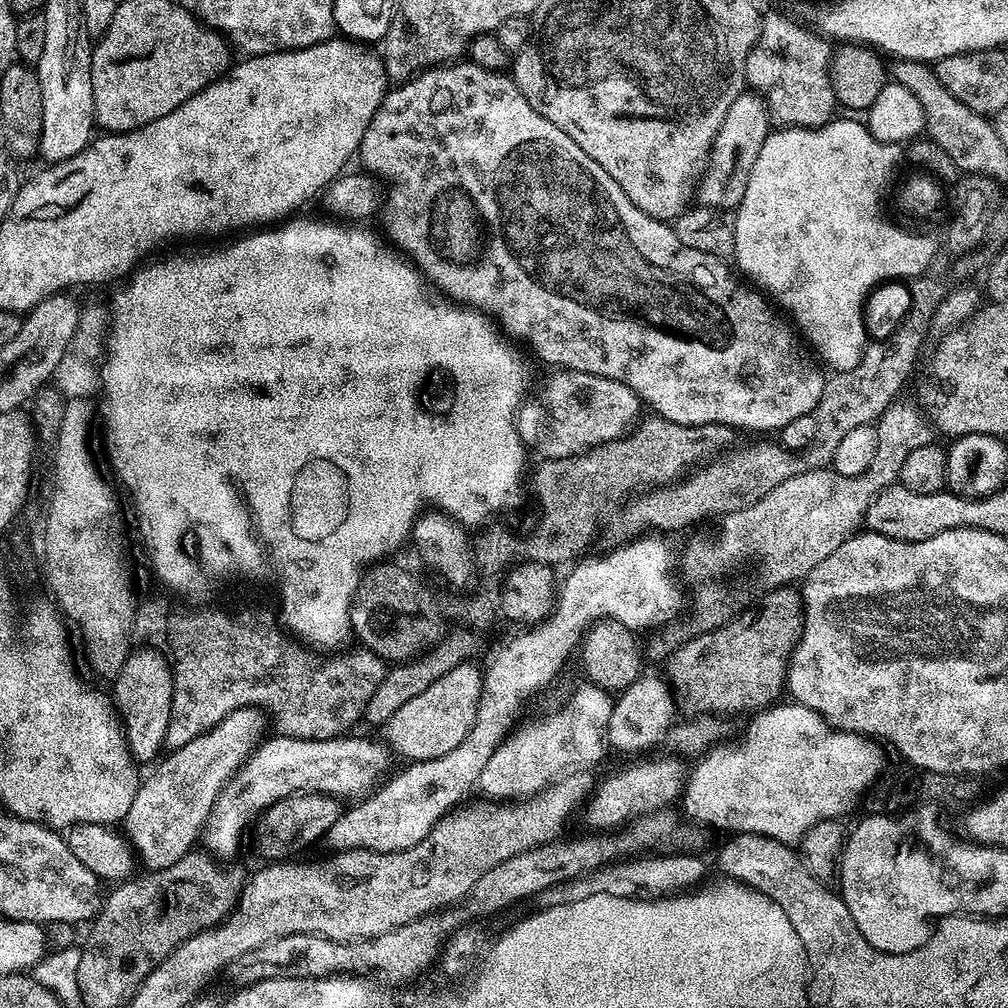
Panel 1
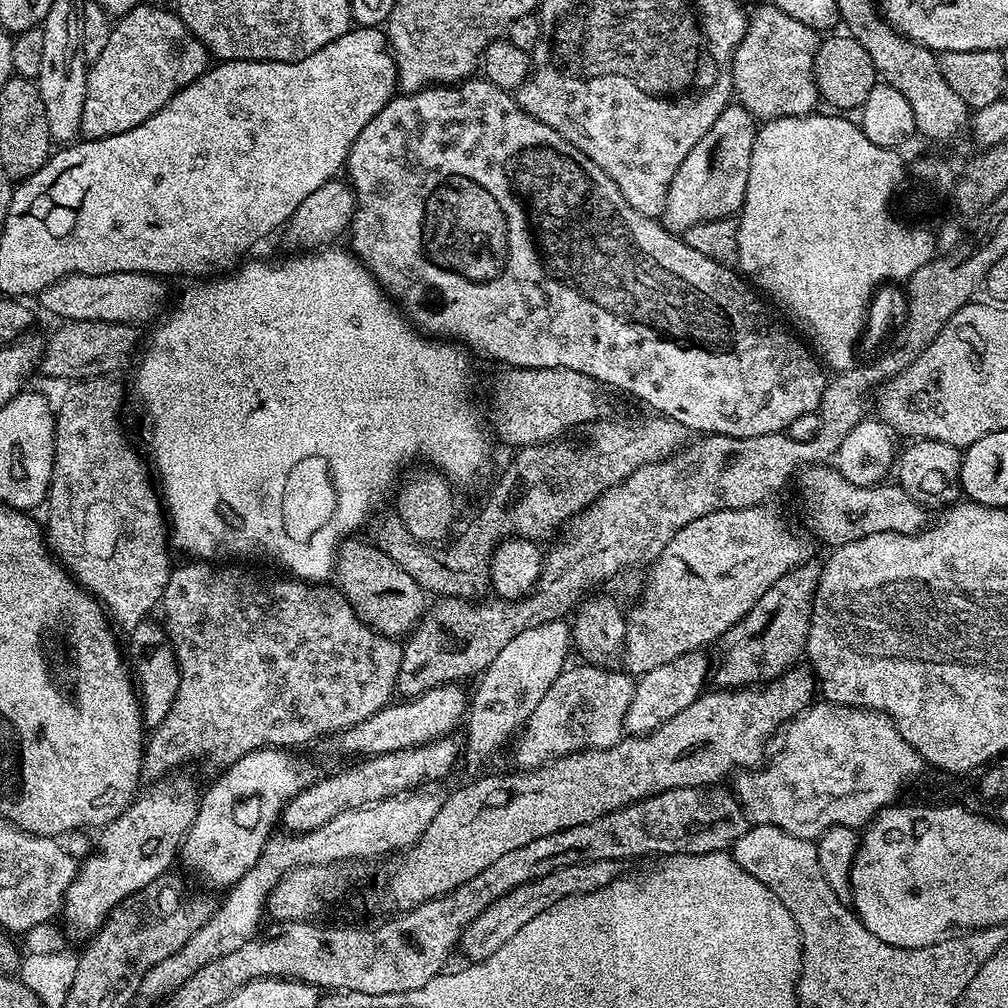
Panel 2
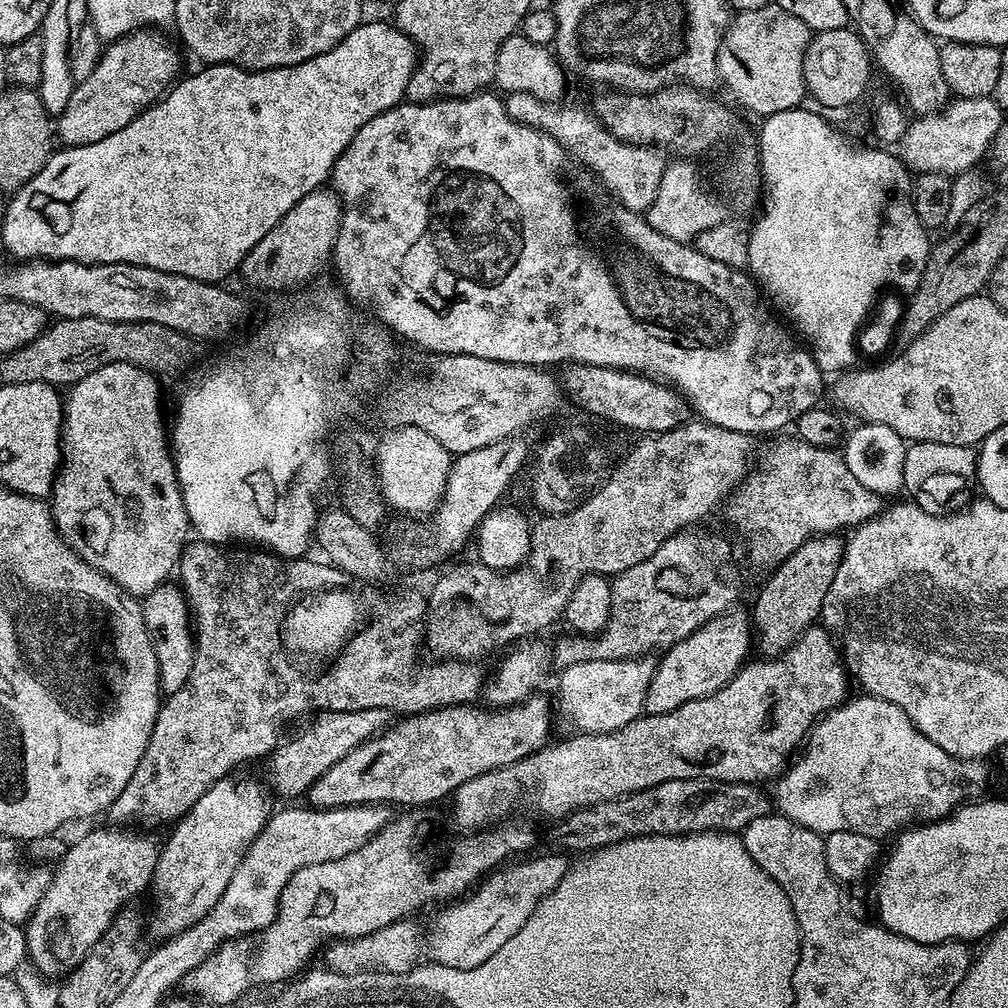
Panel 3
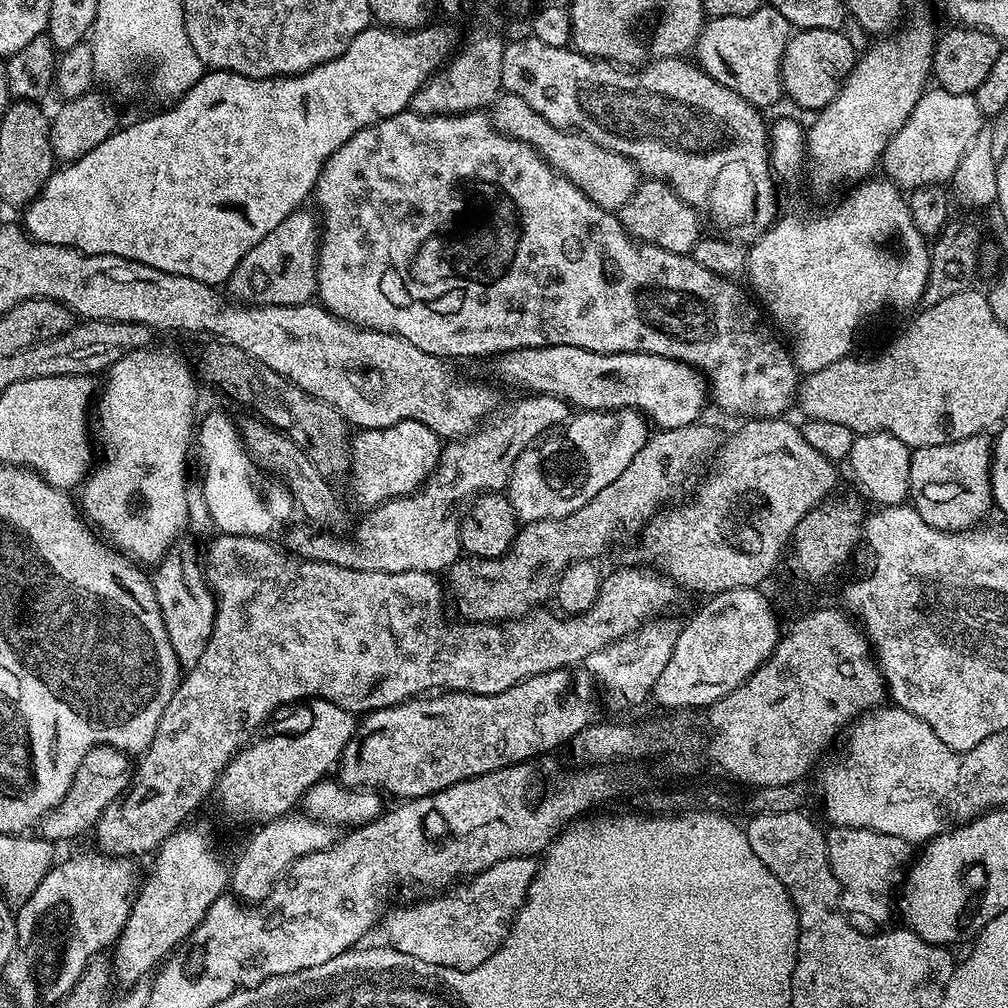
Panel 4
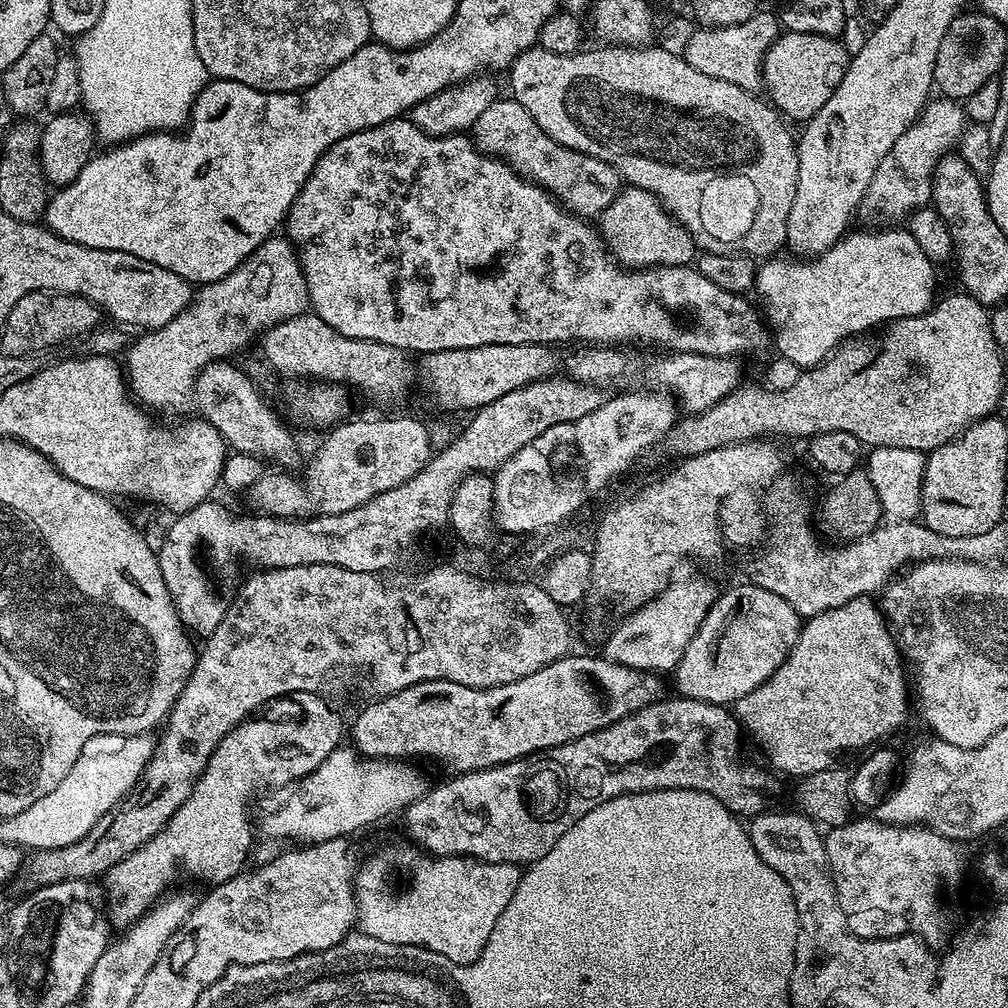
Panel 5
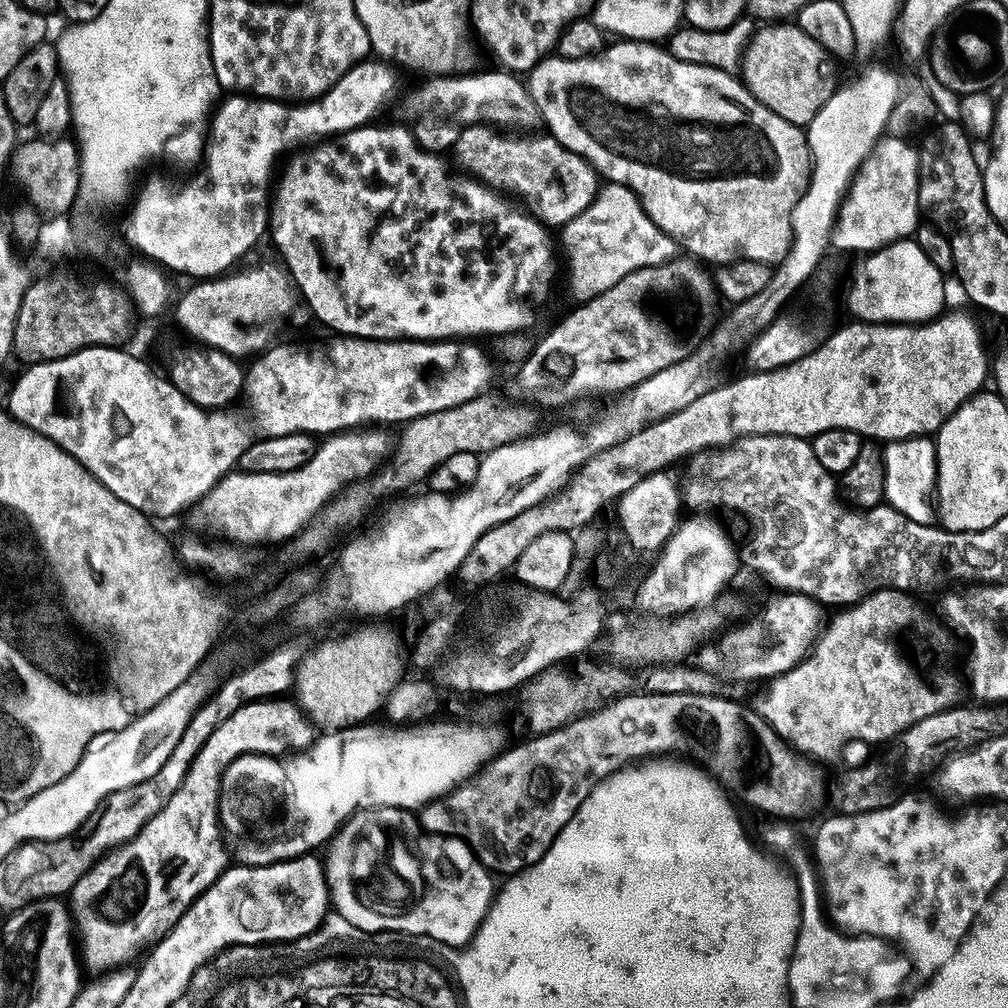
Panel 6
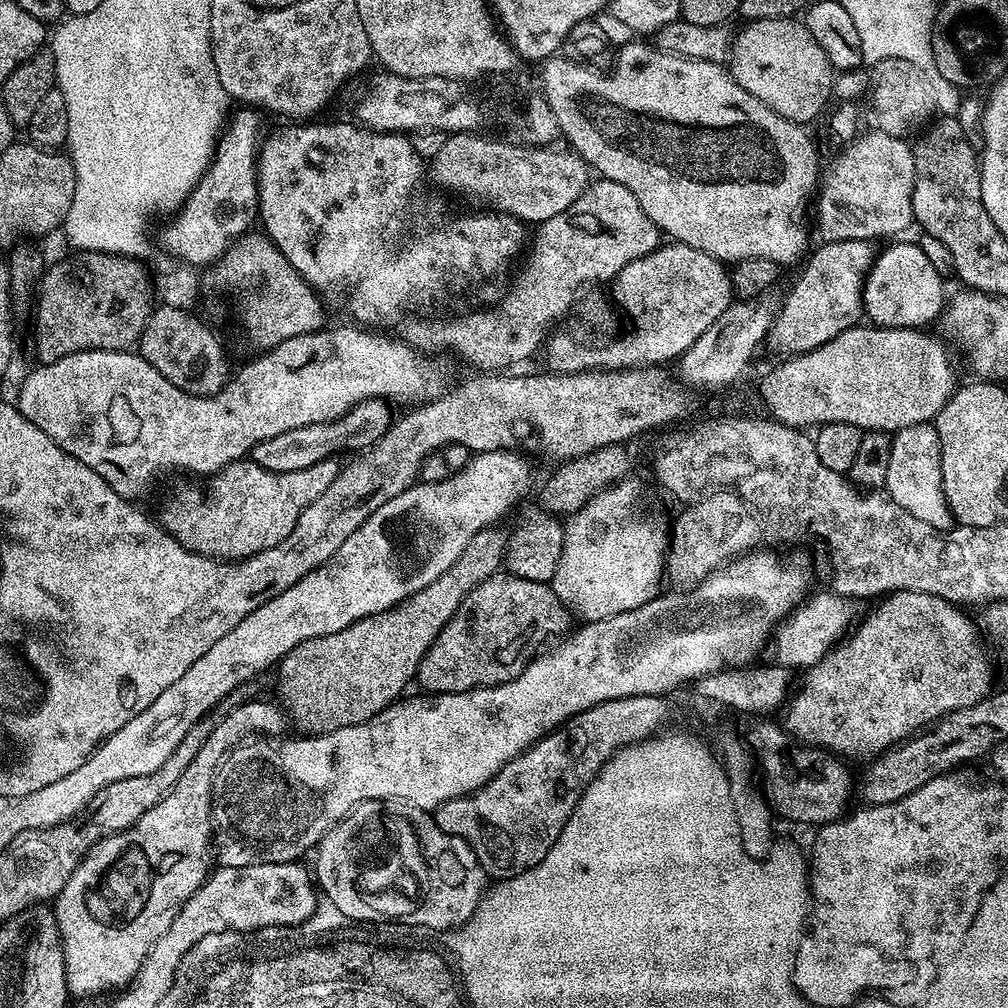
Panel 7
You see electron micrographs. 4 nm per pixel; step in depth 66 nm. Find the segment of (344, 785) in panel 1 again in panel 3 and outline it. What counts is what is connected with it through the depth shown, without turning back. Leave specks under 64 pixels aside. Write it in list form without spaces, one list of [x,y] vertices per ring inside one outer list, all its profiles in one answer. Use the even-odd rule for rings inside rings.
[[[232,778],[214,782],[214,786],[210,786],[210,790],[206,790],[206,794],[202,794],[202,798],[198,798],[198,802],[190,806],[188,813],[181,820],[175,821],[168,841],[163,841],[160,857],[152,875],[150,892],[156,895],[156,913],[153,914],[152,920],[150,916],[151,935],[153,932],[154,935],[160,936],[156,938],[167,938],[185,932],[216,905],[218,898],[222,898],[222,890],[230,886],[230,878],[234,878],[238,862],[242,862],[246,850],[263,830],[264,823],[273,811],[274,805],[268,801],[269,789],[261,784],[256,780],[232,781]]]

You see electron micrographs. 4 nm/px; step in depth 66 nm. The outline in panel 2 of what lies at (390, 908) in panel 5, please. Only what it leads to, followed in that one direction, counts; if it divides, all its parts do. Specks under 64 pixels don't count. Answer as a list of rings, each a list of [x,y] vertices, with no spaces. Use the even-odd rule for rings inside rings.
[[[590,860],[583,864],[567,864],[564,868],[554,870],[546,874],[540,880],[531,880],[514,890],[510,890],[502,898],[498,898],[478,918],[474,918],[464,928],[458,945],[459,951],[464,951],[469,961],[475,962],[490,958],[498,946],[510,942],[526,922],[538,918],[542,910],[550,910],[558,902],[562,902],[567,896],[581,896],[583,892],[593,892],[599,888],[605,888],[612,880],[621,875],[621,865],[614,860]]]

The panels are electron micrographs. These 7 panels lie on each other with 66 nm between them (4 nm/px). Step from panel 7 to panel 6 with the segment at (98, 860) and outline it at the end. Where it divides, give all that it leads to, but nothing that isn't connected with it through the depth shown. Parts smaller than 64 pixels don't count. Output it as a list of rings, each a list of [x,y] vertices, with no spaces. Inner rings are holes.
[[[276,698],[253,700],[251,704],[243,704],[234,710],[234,714],[230,714],[230,718],[221,722],[218,730],[206,738],[206,746],[198,750],[182,786],[174,792],[170,802],[162,806],[162,810],[158,810],[158,814],[154,814],[146,826],[142,826],[137,836],[99,857],[78,878],[70,893],[70,915],[75,935],[79,943],[80,940],[84,943],[82,964],[87,971],[89,968],[92,974],[104,974],[127,965],[124,963],[136,955],[139,957],[140,948],[147,949],[154,941],[165,936],[176,925],[178,918],[182,918],[184,911],[230,867],[230,852],[224,849],[225,837],[220,822],[220,781],[224,779],[230,762],[251,752],[280,758],[293,750],[308,750],[318,736],[312,721],[295,703],[280,702]]]

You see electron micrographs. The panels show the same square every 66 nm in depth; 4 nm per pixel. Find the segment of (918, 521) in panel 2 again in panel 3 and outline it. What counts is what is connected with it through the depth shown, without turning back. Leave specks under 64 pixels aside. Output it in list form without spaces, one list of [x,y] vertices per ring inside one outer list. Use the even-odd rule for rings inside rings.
[[[798,438],[780,440],[764,452],[760,469],[749,471],[746,479],[737,484],[731,496],[722,505],[724,516],[748,539],[749,562],[756,568],[777,566],[812,537],[831,536],[855,530],[868,520],[873,520],[882,511],[882,497],[866,490],[846,466],[843,455],[831,448],[810,446]]]

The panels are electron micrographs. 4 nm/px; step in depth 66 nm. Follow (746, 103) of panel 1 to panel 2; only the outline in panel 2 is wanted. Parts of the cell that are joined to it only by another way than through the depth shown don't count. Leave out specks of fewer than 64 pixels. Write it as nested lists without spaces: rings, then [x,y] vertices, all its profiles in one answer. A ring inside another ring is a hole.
[[[739,102],[729,103],[722,110],[698,146],[694,146],[694,150],[682,158],[682,166],[678,166],[670,182],[662,215],[667,232],[683,234],[698,222],[726,220],[743,209],[757,127],[757,121]]]

